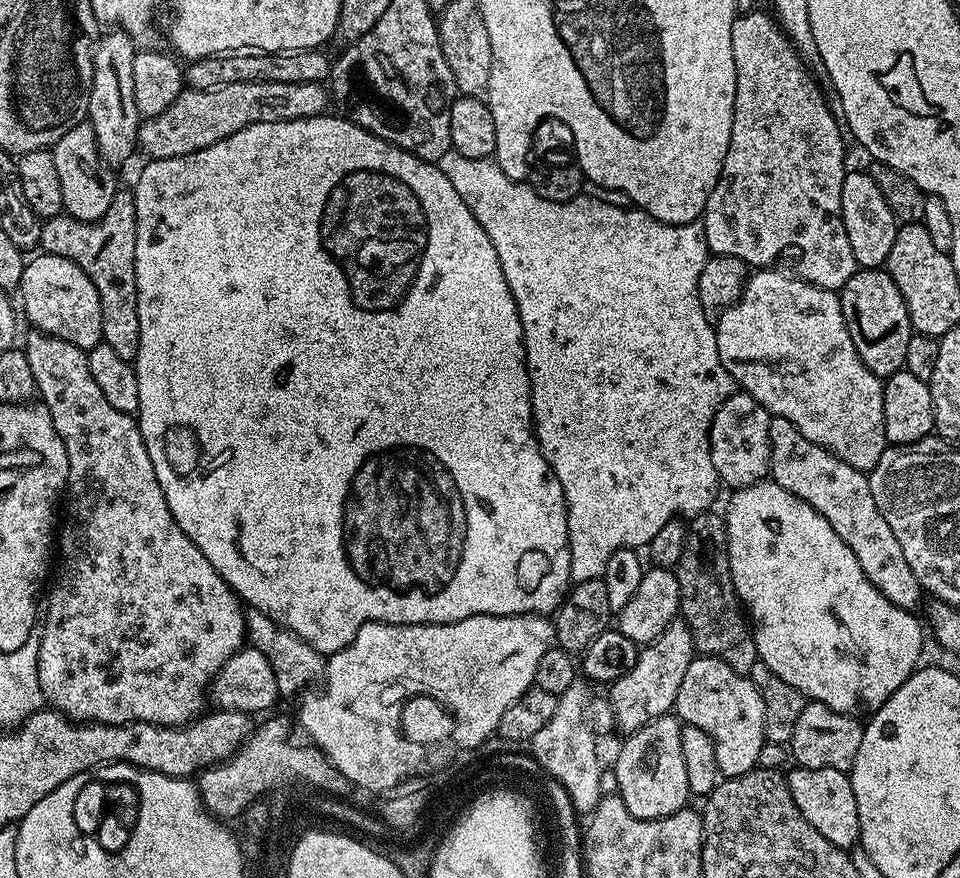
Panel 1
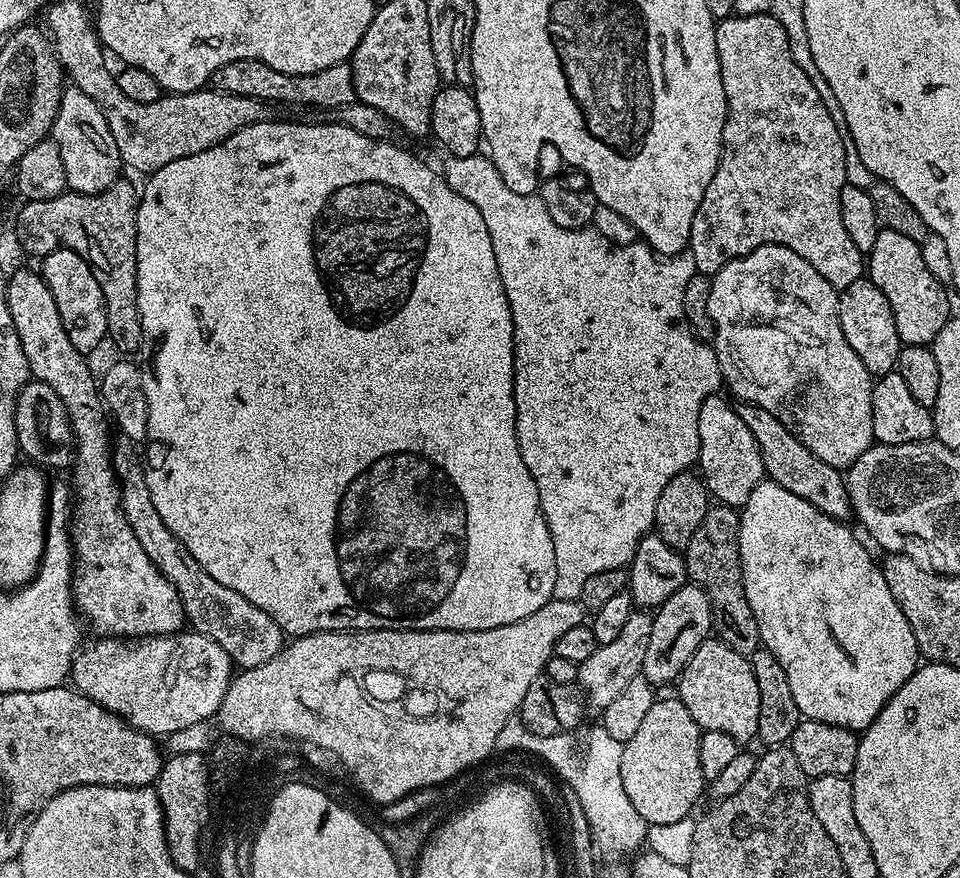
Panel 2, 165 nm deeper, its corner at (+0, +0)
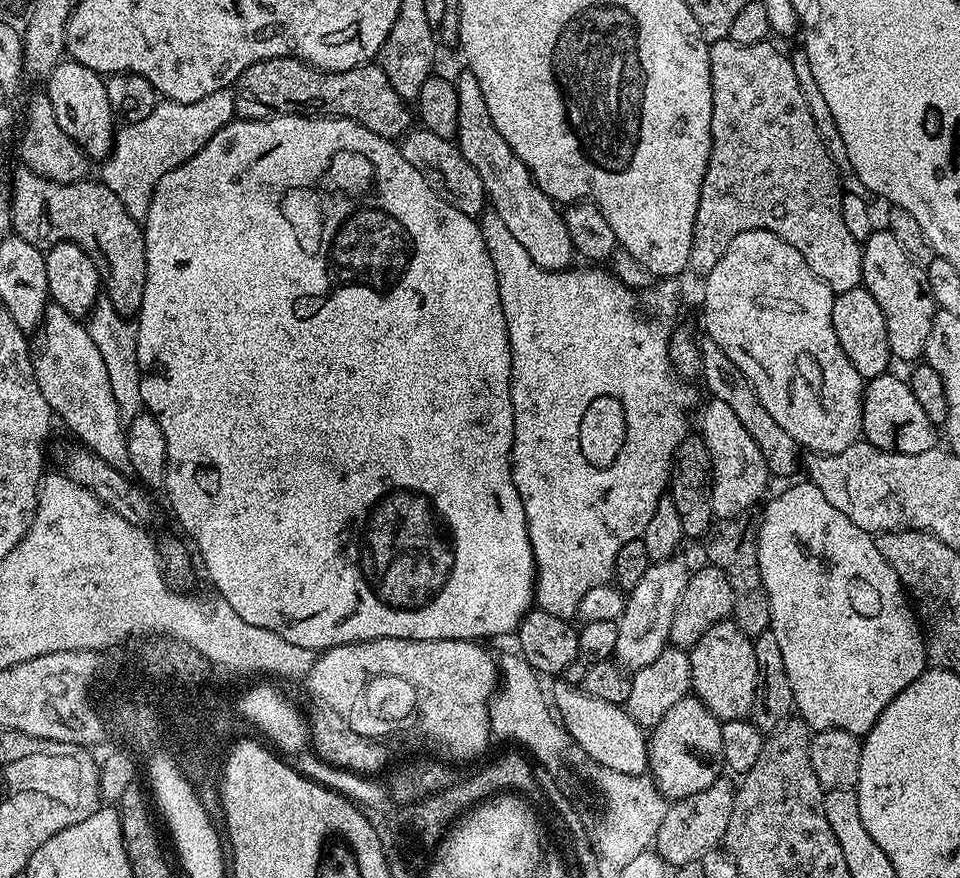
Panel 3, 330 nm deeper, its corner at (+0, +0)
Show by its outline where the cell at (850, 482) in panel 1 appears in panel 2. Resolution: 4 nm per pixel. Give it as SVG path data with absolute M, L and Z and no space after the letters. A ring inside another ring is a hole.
M740 402L735 405L735 410L738 418L746 422L750 434L754 434L754 442L758 442L767 479L782 486L782 490L790 490L790 494L798 494L798 498L810 502L810 506L822 510L822 514L830 518L845 522L853 519L848 485L841 469L822 462L822 458L815 456L786 425L774 418L774 414L762 410L762 406Z

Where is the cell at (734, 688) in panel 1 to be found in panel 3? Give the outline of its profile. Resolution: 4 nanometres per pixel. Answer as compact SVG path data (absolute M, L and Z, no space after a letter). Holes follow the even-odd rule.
M731 619L710 626L688 652L691 695L697 696L722 722L742 720L751 713L756 693L758 662L754 658L753 637L746 635Z

